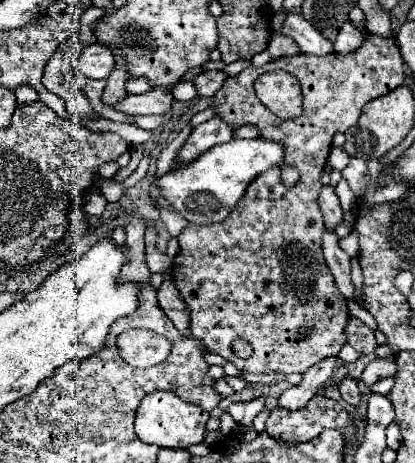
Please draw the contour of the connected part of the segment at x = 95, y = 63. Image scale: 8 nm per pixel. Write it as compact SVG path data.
M94 43L82 51L76 63L76 69L84 73L88 79L104 79L110 75L114 65L116 63L114 63L114 55L110 53L110 49L102 47L102 43Z

